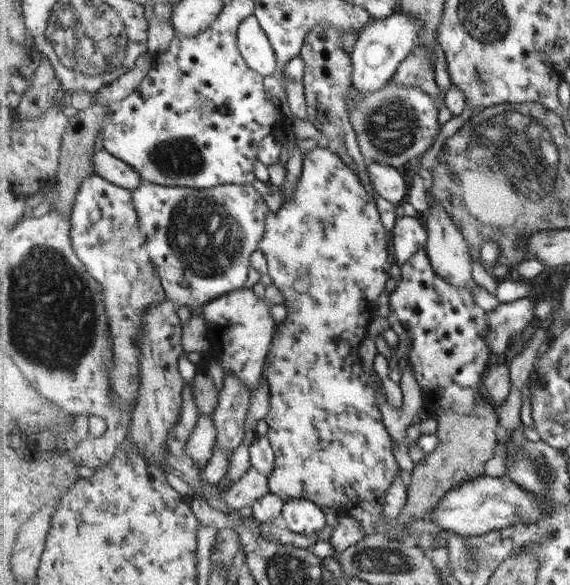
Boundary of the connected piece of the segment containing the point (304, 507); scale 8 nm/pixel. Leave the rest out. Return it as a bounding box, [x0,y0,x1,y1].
[281,498,325,535]

